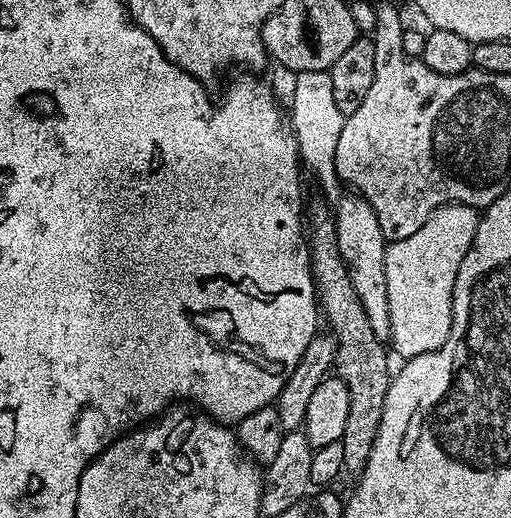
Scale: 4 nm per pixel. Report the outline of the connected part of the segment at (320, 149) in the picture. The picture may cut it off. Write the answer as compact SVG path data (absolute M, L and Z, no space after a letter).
M298 72L293 101L289 105L289 126L295 133L302 166L306 170L308 167L311 170L312 177L319 182L320 189L327 195L333 194L332 196L341 187L335 162L337 161L337 141L341 137L344 118L345 116L341 113L341 109L337 109L337 104L333 97L331 72Z

